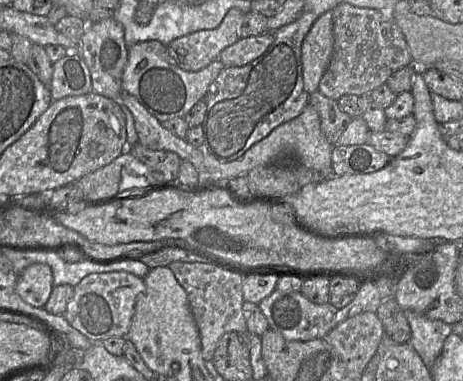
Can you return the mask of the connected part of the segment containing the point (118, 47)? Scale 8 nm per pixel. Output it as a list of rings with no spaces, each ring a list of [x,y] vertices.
[[[113,17],[89,23],[79,41],[79,55],[89,68],[92,80],[92,92],[113,100],[119,100],[123,92],[121,79],[128,60],[128,47],[124,30]]]

